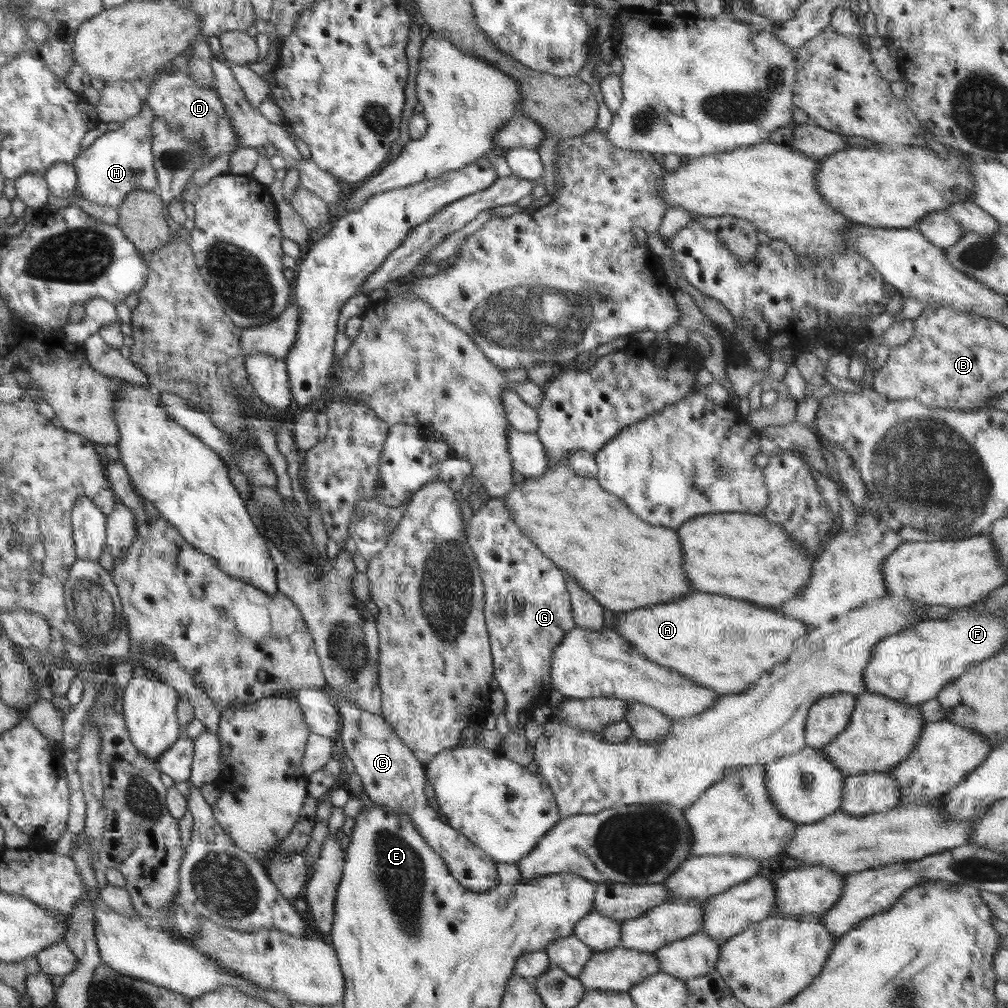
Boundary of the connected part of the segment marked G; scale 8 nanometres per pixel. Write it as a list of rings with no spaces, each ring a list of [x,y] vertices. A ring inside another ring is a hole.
[[[489,498],[478,512],[474,512],[470,520],[470,544],[474,544],[478,564],[482,564],[482,580],[484,580],[484,614],[486,626],[490,634],[490,646],[494,656],[494,676],[499,688],[505,694],[506,707],[504,716],[508,720],[509,730],[514,730],[520,712],[532,716],[539,706],[547,705],[552,687],[553,652],[564,640],[566,634],[575,626],[571,613],[571,601],[565,575],[549,559],[545,553],[526,536],[518,525],[514,524],[514,516],[505,507],[504,498]]]

